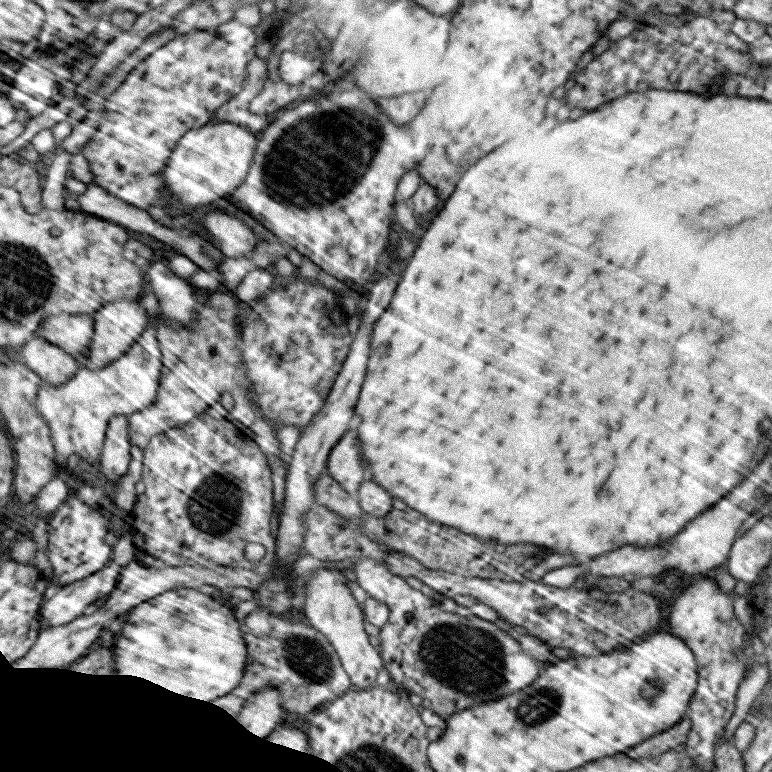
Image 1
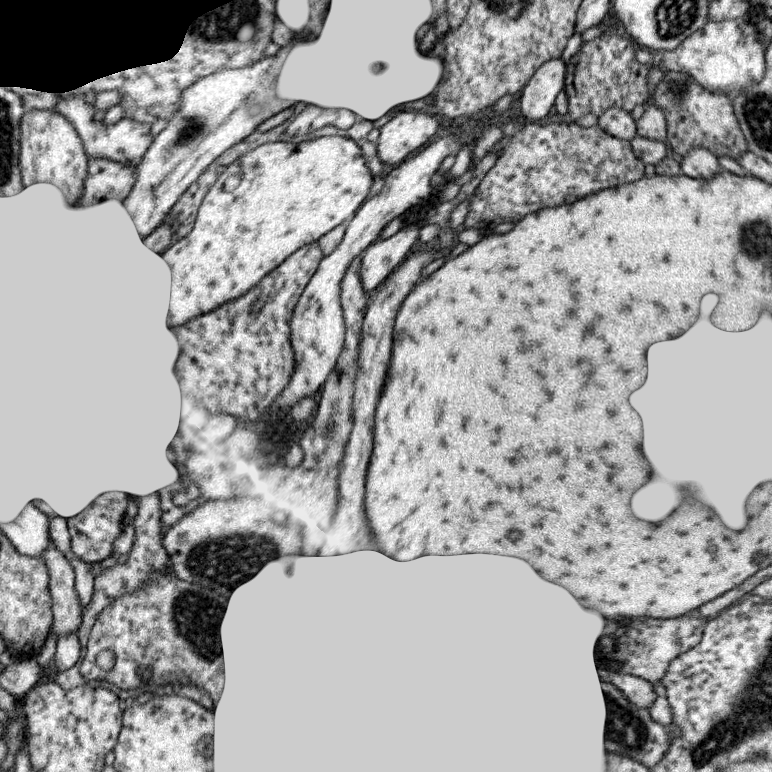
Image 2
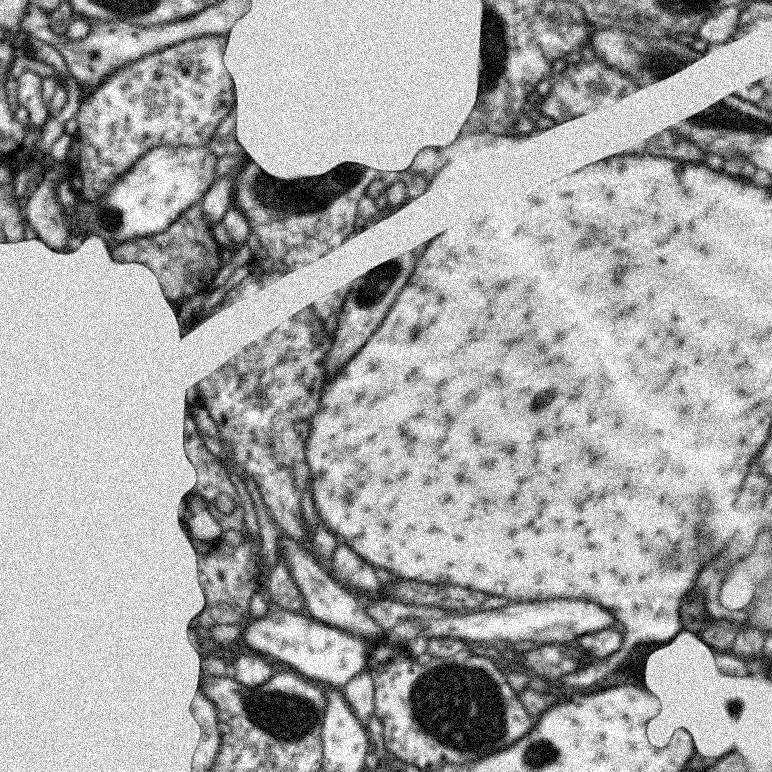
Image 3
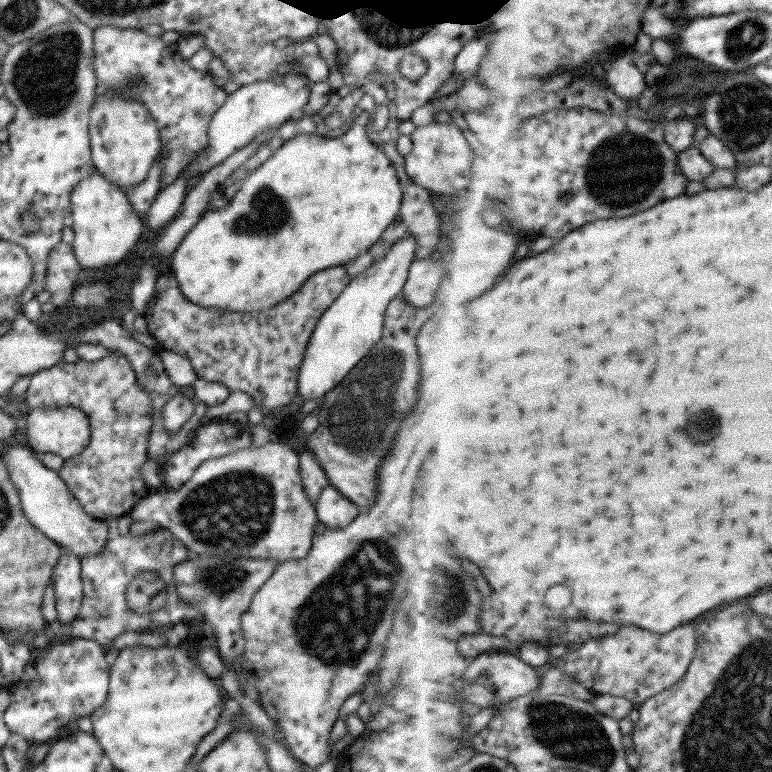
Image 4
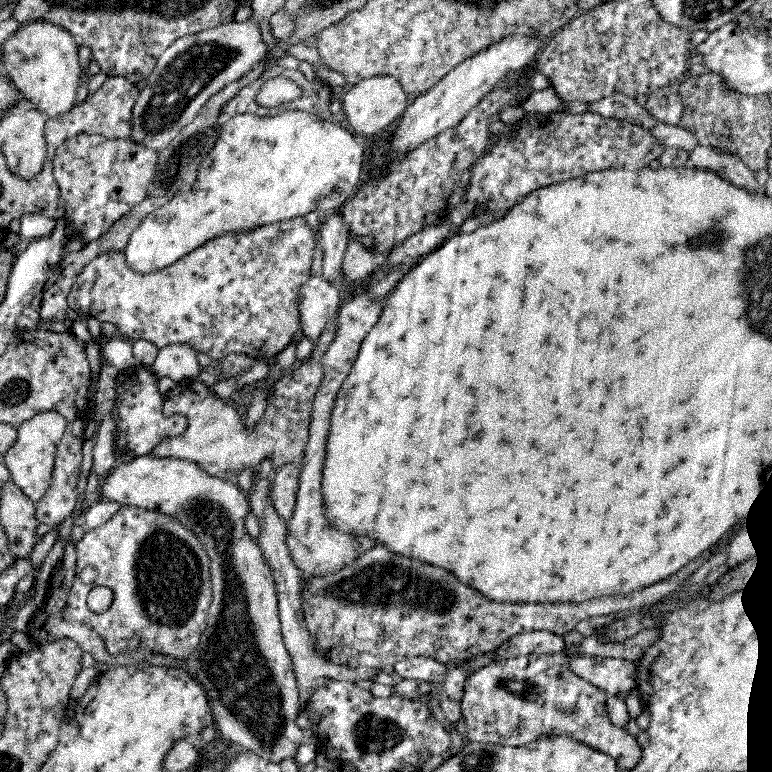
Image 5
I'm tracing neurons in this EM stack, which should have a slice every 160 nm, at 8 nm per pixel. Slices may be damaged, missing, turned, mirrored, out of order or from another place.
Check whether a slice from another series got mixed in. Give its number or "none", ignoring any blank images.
none

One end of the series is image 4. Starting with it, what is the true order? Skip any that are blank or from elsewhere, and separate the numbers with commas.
4, 2, 5, 1, 3

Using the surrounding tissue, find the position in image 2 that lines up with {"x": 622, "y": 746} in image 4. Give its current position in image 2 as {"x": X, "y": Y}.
{"x": 643, "y": 720}

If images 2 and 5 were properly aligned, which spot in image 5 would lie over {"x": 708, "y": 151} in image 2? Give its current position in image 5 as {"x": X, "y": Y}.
{"x": 712, "y": 137}

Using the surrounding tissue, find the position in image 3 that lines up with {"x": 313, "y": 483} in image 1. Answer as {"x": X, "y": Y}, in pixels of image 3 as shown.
{"x": 294, "y": 523}

